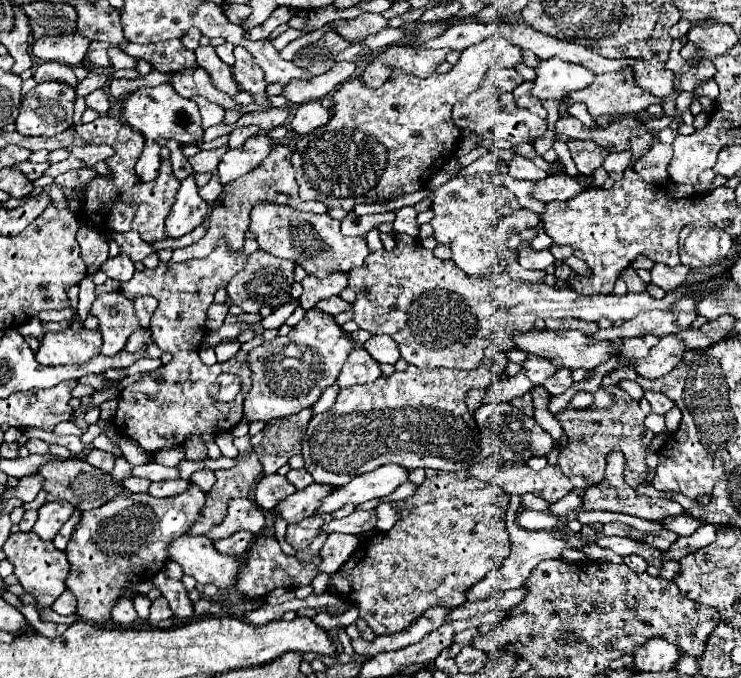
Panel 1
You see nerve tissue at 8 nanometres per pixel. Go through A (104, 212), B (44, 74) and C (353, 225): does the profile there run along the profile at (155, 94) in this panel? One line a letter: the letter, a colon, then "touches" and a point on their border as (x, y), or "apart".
A: touches (140, 154)
B: apart
C: apart

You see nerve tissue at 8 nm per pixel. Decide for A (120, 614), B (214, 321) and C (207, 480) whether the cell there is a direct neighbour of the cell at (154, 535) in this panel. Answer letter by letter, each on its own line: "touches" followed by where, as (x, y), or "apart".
A: touches (115, 604)
B: apart
C: touches (198, 486)

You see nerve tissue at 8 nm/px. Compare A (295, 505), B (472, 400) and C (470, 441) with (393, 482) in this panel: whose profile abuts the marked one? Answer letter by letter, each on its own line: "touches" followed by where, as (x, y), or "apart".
A: touches (323, 500)
B: apart
C: touches (372, 470)

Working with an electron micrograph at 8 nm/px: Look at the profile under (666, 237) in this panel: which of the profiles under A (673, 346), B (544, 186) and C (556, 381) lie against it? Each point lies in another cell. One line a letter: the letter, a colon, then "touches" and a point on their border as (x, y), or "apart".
A: apart
B: touches (568, 199)
C: apart

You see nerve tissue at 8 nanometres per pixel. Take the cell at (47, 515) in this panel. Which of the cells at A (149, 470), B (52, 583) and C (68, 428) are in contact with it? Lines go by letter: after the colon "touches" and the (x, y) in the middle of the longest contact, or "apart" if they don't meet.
A: apart
B: touches (40, 537)
C: apart

